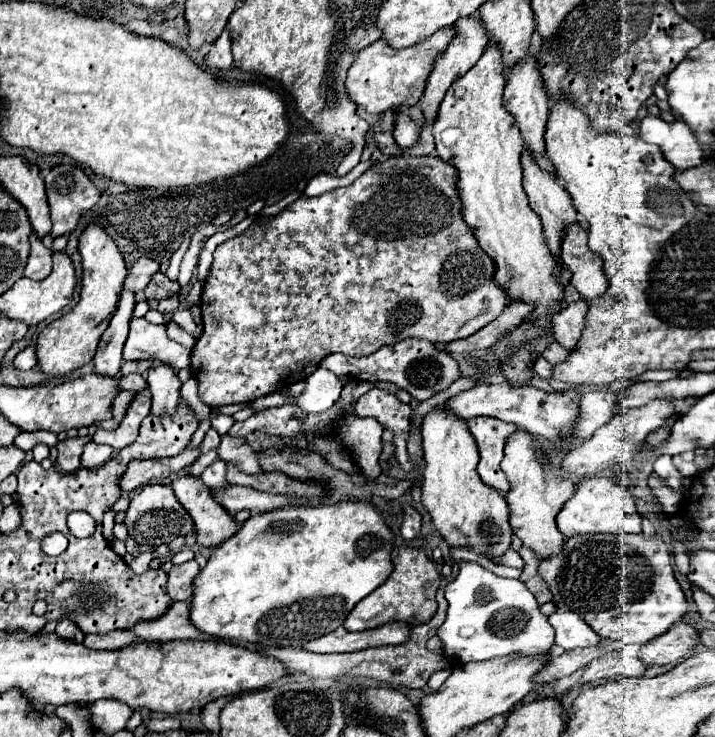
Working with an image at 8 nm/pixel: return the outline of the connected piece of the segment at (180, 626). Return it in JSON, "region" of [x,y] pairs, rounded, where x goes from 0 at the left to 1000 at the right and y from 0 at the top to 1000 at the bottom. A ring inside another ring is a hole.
{"region":[[[239,818],[236,826],[211,843],[192,843],[180,851],[200,870],[242,870],[242,867],[287,867],[270,848],[262,843],[264,818]]]}

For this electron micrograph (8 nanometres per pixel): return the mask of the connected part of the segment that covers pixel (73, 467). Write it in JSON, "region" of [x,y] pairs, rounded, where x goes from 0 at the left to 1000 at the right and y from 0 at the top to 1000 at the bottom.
{"region":[[[105,593],[105,596],[91,596],[91,598],[83,598],[80,601],[80,612],[83,612],[83,620],[77,626],[77,634],[85,639],[85,642],[105,642],[113,628],[110,628],[110,620],[116,615],[116,607],[127,598],[127,593]]]}

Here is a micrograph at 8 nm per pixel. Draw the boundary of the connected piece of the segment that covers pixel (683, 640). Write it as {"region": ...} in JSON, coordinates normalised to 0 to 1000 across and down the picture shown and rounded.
{"region":[[[944,845],[924,864],[916,864],[908,872],[897,875],[894,894],[905,902],[950,900],[950,894],[961,894],[969,889],[975,872],[978,872],[978,862],[969,848]]]}

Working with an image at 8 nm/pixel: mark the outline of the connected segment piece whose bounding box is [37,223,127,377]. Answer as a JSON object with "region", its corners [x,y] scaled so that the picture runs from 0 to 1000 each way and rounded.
{"region":[[[124,303],[113,316],[110,343],[116,349],[113,406],[97,425],[71,436],[52,457],[52,498],[77,512],[99,506],[130,487],[136,465],[164,419],[172,381],[178,376],[178,362],[169,341],[164,338],[161,327],[155,327],[155,322],[147,316],[147,311],[133,303]]]}

